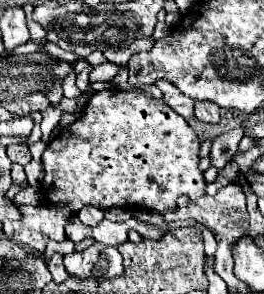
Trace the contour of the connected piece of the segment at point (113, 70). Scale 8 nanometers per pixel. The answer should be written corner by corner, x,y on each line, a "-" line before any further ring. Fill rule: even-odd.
101,63
91,71
91,81
113,81
119,71
119,65
115,63

